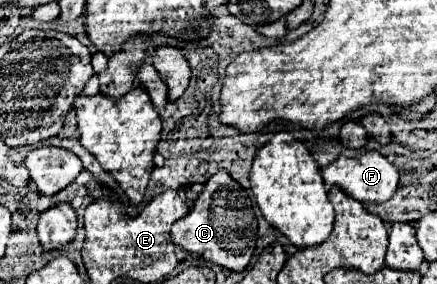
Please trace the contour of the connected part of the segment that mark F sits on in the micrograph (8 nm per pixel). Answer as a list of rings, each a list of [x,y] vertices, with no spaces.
[[[371,150],[359,158],[347,158],[339,156],[335,162],[331,162],[327,168],[323,168],[323,180],[327,184],[341,186],[351,198],[359,202],[385,202],[393,196],[393,192],[399,186],[399,172],[397,168],[379,152]]]

